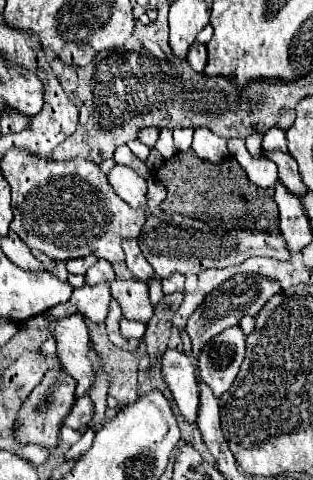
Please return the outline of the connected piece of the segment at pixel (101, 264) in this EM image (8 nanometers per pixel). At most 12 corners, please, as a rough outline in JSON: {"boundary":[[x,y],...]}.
{"boundary":[[98,260],[84,278],[90,286],[114,278],[112,264]]}

